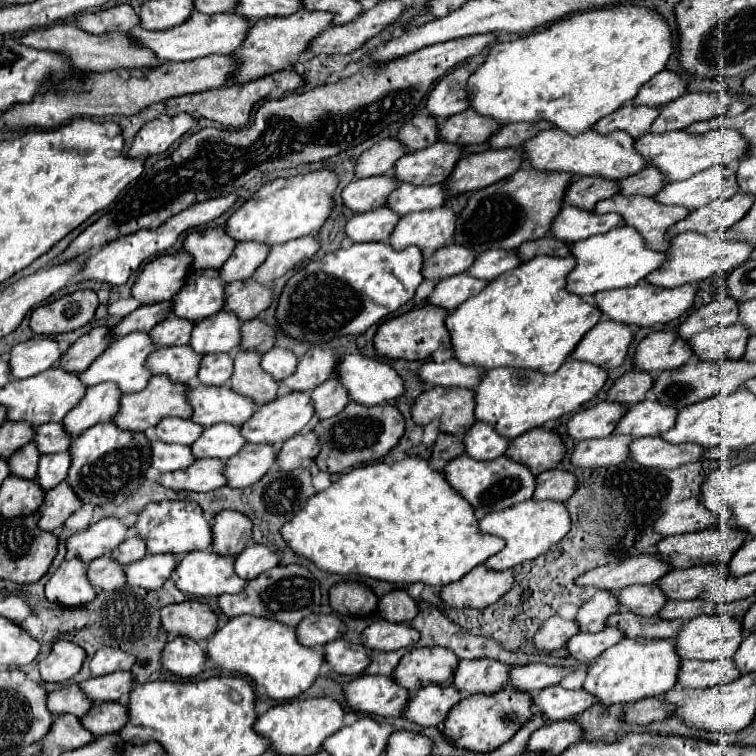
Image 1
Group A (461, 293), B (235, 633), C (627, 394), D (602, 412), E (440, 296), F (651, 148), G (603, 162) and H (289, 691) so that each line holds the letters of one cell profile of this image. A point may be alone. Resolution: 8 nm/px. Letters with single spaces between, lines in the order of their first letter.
A E
B H
C
D
F
G

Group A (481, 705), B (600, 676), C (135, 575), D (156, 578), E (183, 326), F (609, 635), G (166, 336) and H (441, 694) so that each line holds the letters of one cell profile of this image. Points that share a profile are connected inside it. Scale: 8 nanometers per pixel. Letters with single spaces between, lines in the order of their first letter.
A
B
C D
E G
F
H

